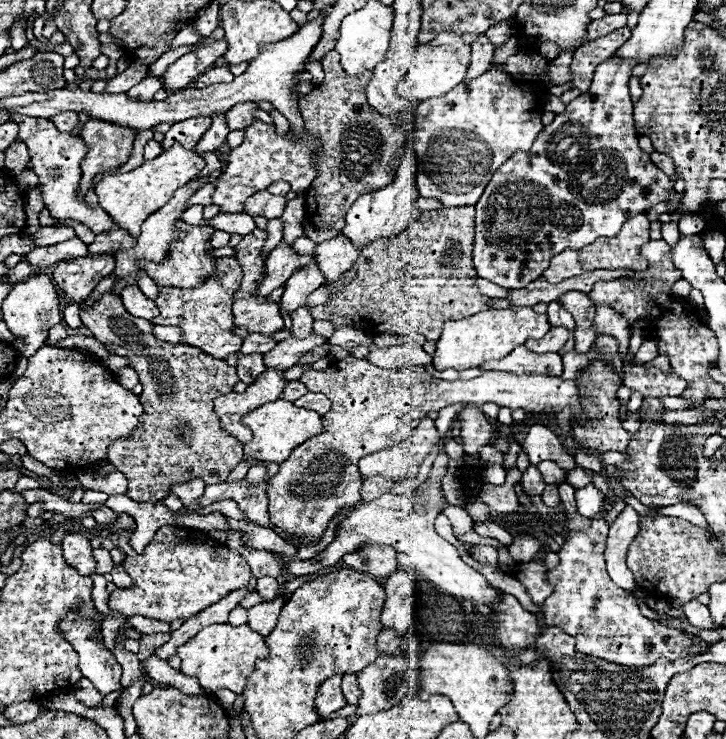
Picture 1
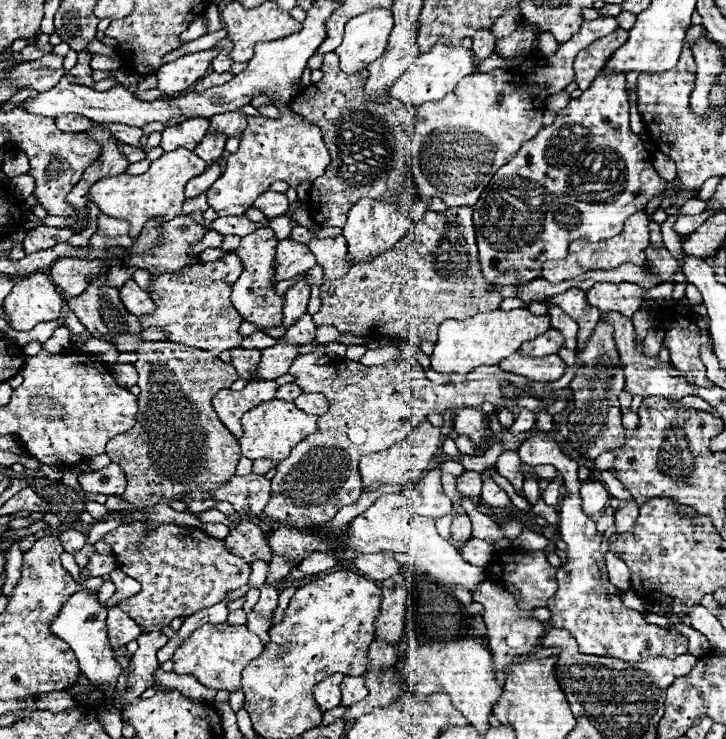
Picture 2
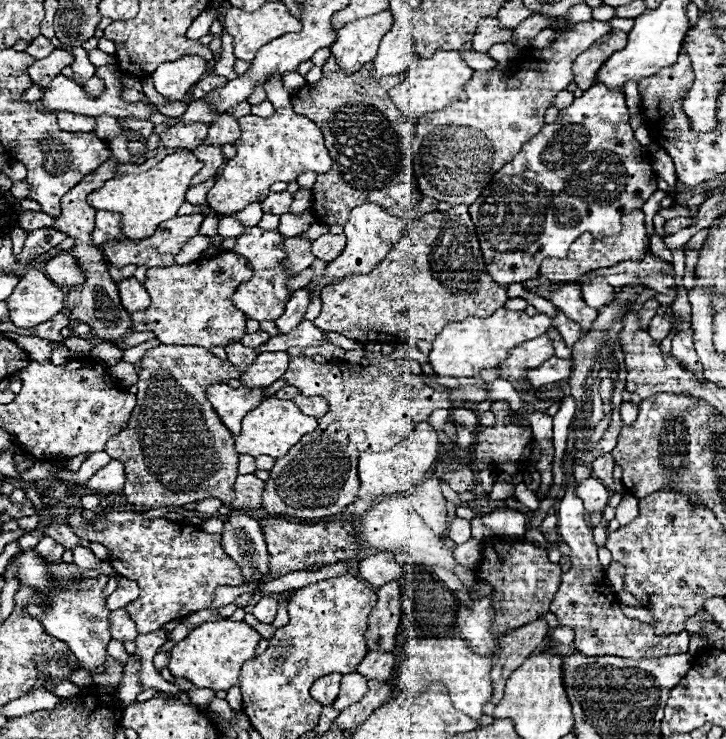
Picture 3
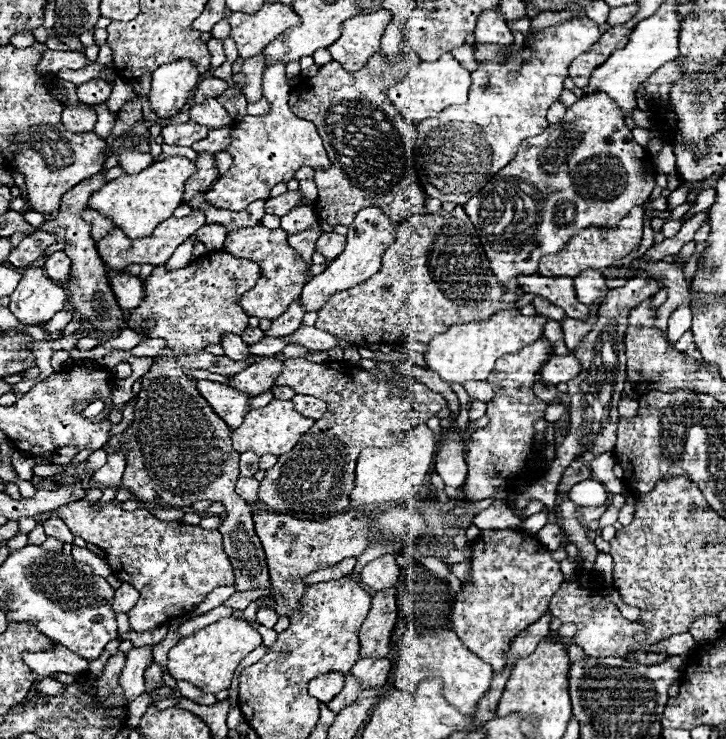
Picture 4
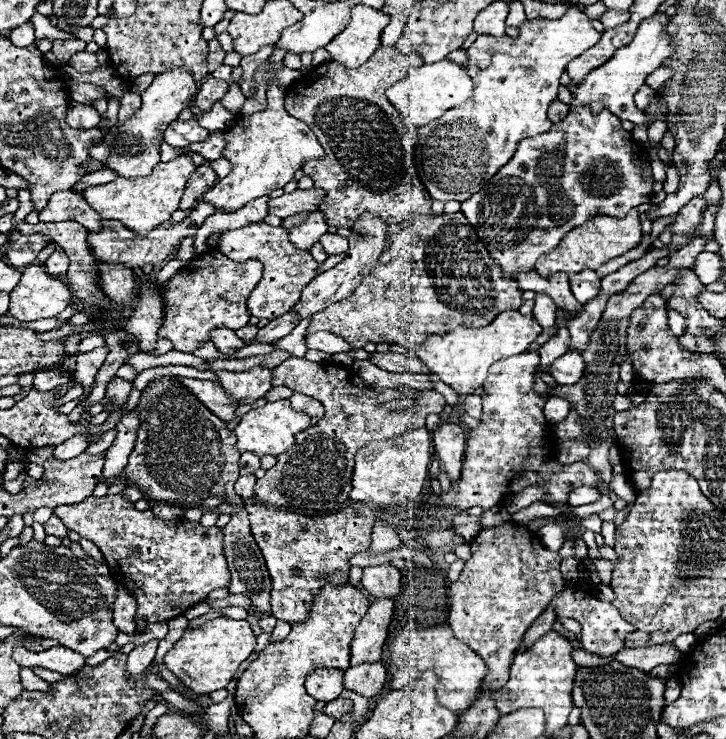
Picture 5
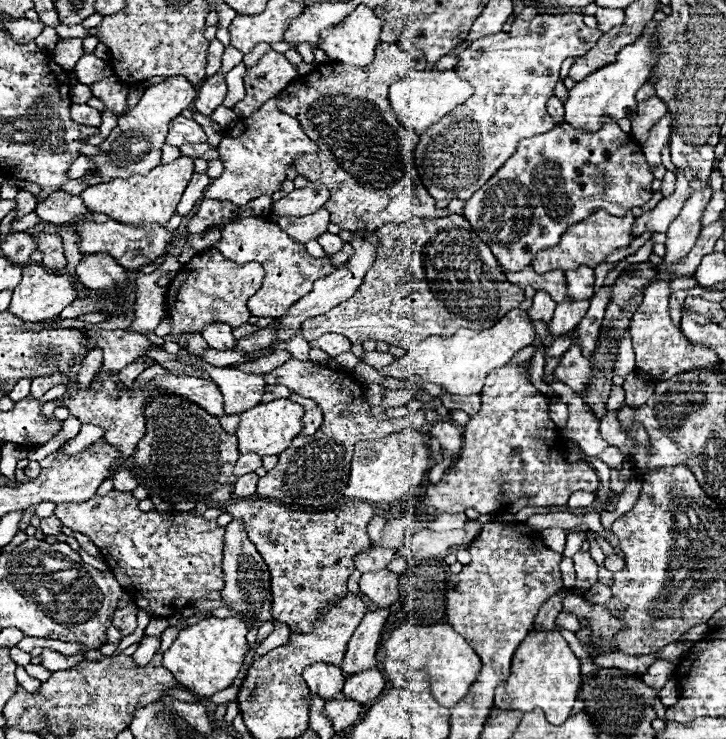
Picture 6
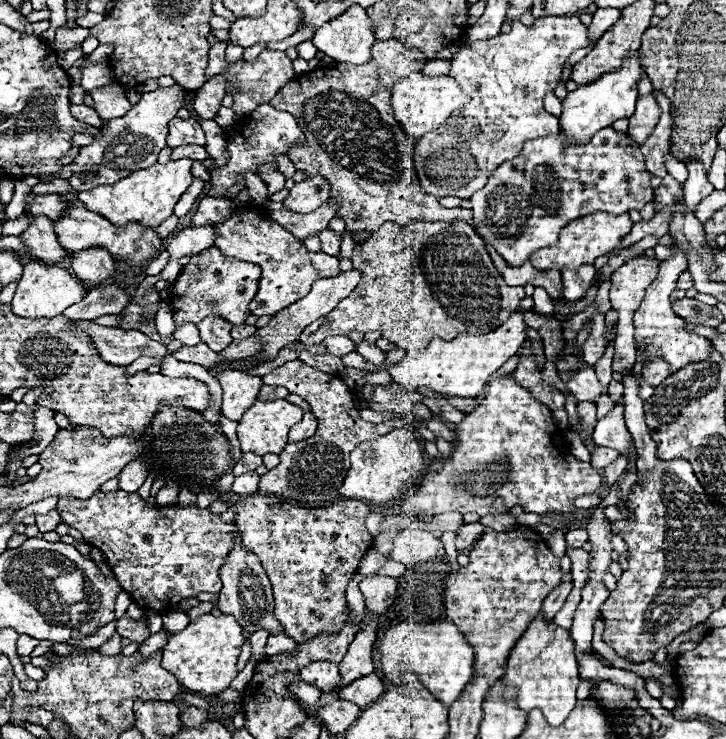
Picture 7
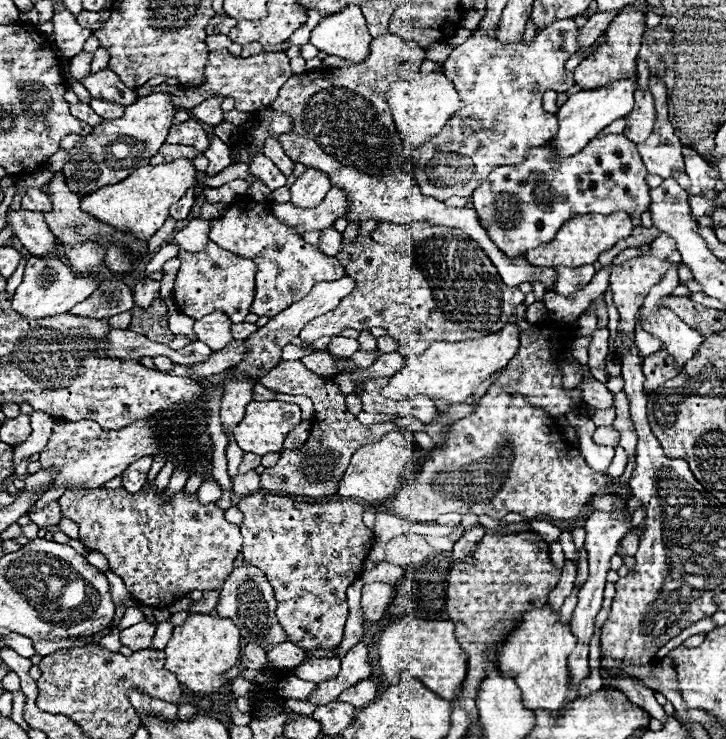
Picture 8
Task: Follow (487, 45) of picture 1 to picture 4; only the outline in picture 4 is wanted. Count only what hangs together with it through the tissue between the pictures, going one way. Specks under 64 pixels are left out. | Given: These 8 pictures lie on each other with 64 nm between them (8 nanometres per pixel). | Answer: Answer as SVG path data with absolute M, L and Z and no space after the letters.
M492 8L480 14L474 36L476 36L476 44L512 44L514 42L500 8Z

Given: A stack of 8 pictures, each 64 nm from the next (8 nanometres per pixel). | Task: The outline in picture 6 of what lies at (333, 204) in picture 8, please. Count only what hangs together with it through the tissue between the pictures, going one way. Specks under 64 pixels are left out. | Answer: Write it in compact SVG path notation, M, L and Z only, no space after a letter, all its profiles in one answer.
M320 208L314 214L304 216L304 218L288 218L288 216L280 218L280 216L276 216L276 220L278 220L278 226L290 234L290 238L306 244L308 240L318 238L322 232L326 232L326 228L330 224L330 214L328 214L328 210Z

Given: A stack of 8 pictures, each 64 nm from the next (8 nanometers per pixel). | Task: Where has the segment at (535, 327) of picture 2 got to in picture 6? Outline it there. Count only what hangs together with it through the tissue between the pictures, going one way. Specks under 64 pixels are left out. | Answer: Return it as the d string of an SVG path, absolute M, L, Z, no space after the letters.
M516 308L516 310L510 310L496 326L482 332L460 328L450 338L430 336L414 348L414 354L406 354L404 358L392 362L390 366L380 368L378 372L382 372L382 376L392 376L402 382L422 380L422 382L438 384L450 394L460 394L460 396L480 394L484 388L486 376L492 370L496 370L496 366L504 366L518 350L522 350L524 346L530 346L534 338L536 338L536 332L532 322L528 320L528 314Z

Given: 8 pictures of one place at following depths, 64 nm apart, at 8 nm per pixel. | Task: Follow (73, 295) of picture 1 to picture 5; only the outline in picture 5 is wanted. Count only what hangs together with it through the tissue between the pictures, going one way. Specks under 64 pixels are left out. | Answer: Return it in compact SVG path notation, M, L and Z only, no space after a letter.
M56 244L54 252L50 254L50 258L44 262L46 266L46 272L52 274L52 276L64 276L66 274L66 268L68 268L68 258L64 254L64 250Z

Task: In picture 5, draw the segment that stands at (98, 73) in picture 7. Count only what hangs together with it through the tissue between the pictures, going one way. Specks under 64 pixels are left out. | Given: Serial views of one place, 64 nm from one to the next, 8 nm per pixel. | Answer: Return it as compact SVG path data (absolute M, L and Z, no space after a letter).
M78 52L78 54L72 58L70 66L72 66L74 70L78 70L80 74L88 74L88 72L94 72L94 70L100 66L100 62L98 62L96 54L90 54L90 52Z

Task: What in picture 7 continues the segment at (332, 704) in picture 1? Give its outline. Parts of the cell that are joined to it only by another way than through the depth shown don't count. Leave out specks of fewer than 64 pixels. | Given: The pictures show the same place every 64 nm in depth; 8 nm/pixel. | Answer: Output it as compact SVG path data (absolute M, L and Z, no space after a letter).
M312 662L300 670L300 678L308 684L318 686L320 690L328 692L340 682L338 664L336 662Z

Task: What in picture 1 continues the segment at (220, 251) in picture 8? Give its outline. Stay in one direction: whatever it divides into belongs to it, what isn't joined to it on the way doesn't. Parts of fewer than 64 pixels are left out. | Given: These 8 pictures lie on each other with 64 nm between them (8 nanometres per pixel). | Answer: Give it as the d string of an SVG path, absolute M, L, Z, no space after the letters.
M224 256L220 262L216 262L216 278L208 278L204 286L196 286L192 290L174 288L174 286L160 286L156 304L160 308L160 316L150 320L152 324L162 326L178 326L182 332L182 344L196 346L202 352L224 360L228 354L234 354L240 350L242 338L232 334L234 328L234 314L232 314L232 296L242 280L242 268L234 256Z

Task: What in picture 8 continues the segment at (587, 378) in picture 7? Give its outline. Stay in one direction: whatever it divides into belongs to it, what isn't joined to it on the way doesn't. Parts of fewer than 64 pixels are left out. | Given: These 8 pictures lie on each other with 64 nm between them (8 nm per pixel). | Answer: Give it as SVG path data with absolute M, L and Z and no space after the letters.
M598 380L592 382L580 382L578 388L584 394L584 402L588 402L594 408L606 410L606 408L614 408L614 396L610 394L610 390L606 386L602 386Z

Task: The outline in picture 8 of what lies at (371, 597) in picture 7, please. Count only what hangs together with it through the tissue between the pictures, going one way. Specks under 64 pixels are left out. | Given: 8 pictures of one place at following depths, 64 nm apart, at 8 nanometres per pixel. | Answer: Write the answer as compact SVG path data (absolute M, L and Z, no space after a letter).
M374 582L374 584L366 584L362 588L362 600L360 600L360 608L362 608L362 620L364 624L374 624L378 622L390 600L392 600L392 584L382 584L382 582Z

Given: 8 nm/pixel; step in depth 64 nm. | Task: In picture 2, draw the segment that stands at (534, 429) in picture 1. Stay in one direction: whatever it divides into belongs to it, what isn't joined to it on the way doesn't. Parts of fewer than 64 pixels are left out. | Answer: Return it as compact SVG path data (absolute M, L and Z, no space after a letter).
M534 432L522 446L520 446L520 460L528 466L536 466L536 456L540 458L540 464L554 464L562 476L564 486L568 490L568 496L560 502L560 538L568 544L566 550L566 566L558 568L556 582L558 590L548 600L548 610L552 612L552 626L568 630L582 654L588 656L612 656L626 662L638 662L644 658L654 656L666 656L676 658L680 654L688 652L688 639L678 632L668 632L656 624L646 624L642 614L636 610L630 610L620 600L620 590L614 588L608 582L604 558L600 554L600 542L602 536L598 536L596 522L588 518L582 512L582 502L578 496L578 464L570 460L560 448L558 442L552 440L548 434Z

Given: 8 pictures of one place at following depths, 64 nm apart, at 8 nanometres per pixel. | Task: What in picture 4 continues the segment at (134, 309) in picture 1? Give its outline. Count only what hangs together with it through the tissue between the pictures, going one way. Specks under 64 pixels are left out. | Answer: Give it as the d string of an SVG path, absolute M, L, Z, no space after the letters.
M108 270L106 276L108 276L108 284L110 284L120 308L134 310L134 308L138 308L142 304L144 288L142 288L142 282L136 276L132 276L132 274L124 272L124 270L118 270L118 272Z

